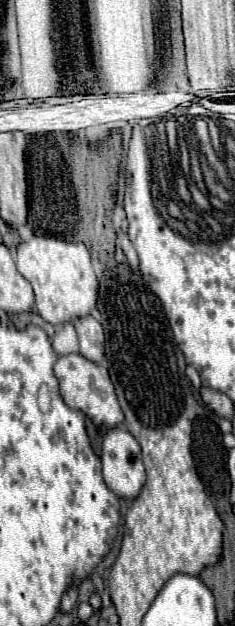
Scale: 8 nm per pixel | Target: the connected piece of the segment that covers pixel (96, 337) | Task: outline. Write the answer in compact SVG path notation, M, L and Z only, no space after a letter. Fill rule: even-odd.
M87 315L75 319L73 325L79 335L79 353L89 361L101 363L105 359L105 337L103 337L101 323L95 317Z

